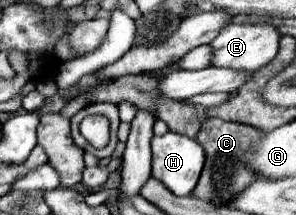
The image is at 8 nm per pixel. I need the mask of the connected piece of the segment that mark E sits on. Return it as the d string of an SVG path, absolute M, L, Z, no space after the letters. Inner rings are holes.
M257 23L257 25L225 25L221 33L209 43L213 49L211 55L211 65L213 67L225 67L225 69L235 69L235 71L247 71L253 73L267 65L277 49L279 49L279 33L275 27L267 23Z

